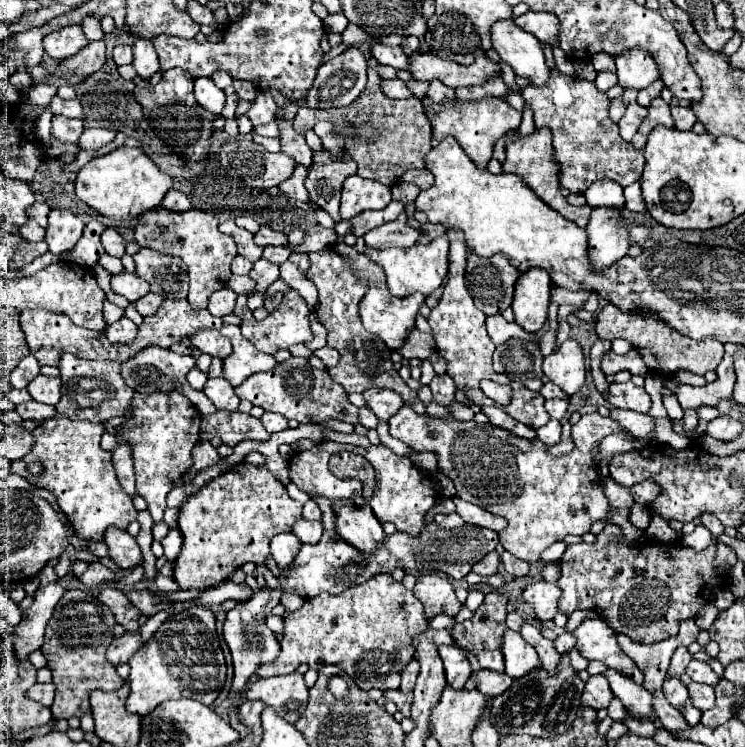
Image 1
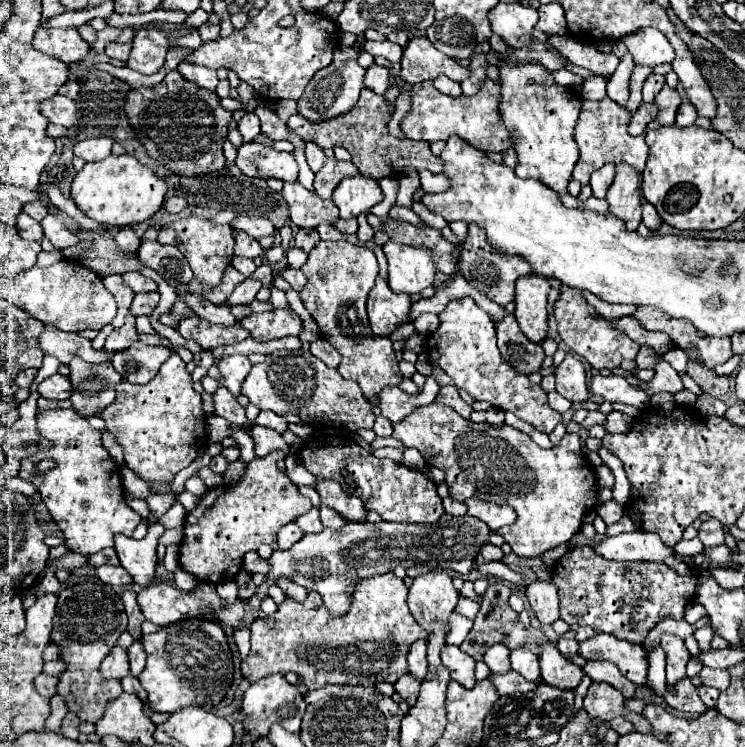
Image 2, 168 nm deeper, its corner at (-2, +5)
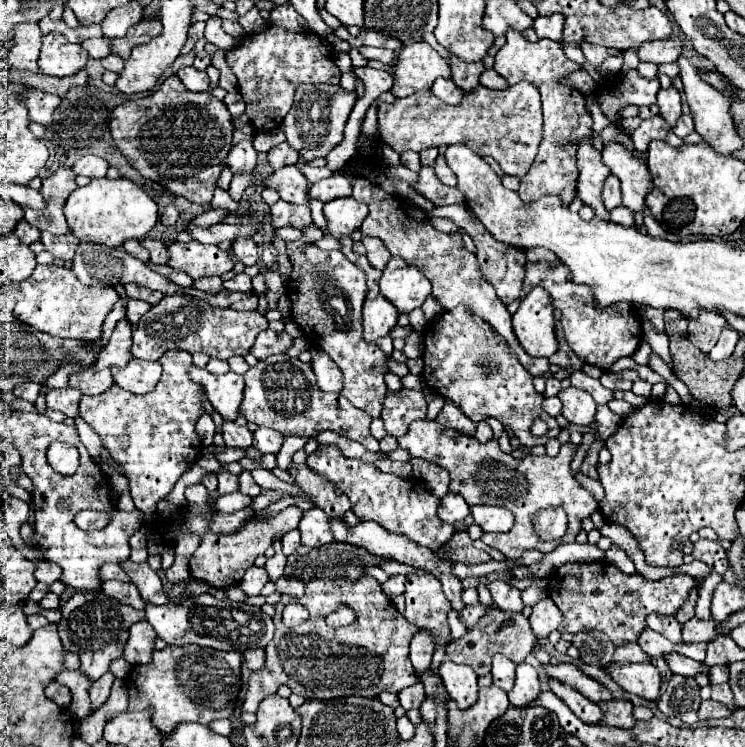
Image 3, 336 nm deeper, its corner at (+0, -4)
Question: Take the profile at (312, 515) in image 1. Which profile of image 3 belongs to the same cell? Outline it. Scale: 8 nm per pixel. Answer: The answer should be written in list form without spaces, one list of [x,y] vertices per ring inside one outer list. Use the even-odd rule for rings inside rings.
[[[330,520],[330,530],[332,530],[332,536],[334,540],[338,542],[348,542],[348,544],[356,544],[356,546],[362,546],[366,548],[368,552],[372,554],[378,554],[378,556],[388,556],[388,558],[394,558],[396,562],[402,562],[402,564],[410,564],[410,566],[418,566],[418,568],[424,568],[428,572],[432,572],[440,582],[442,582],[442,588],[444,588],[444,594],[448,594],[446,598],[452,602],[452,608],[454,610],[462,610],[464,608],[464,602],[460,598],[462,594],[462,584],[458,578],[454,578],[450,574],[450,568],[452,564],[448,562],[442,562],[440,558],[436,558],[430,548],[424,546],[418,546],[416,542],[408,540],[406,536],[398,536],[398,534],[390,534],[386,532],[380,524],[374,524],[374,522],[360,522],[358,526],[348,526],[344,520]]]

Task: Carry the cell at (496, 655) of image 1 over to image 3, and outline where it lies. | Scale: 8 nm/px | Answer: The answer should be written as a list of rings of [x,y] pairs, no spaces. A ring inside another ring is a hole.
[[[498,654],[494,656],[492,660],[492,678],[494,678],[494,684],[502,690],[512,690],[514,686],[514,668],[516,664],[512,660],[508,660],[506,656]]]

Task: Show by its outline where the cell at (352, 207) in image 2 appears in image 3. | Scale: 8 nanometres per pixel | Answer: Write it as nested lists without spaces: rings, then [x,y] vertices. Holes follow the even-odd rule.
[[[352,196],[330,200],[324,204],[324,216],[328,220],[328,228],[332,236],[350,236],[368,214],[366,204],[354,200]]]

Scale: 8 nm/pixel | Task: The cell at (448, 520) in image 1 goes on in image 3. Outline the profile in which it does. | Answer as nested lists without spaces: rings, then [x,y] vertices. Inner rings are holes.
[[[446,494],[446,496],[440,500],[438,516],[440,516],[444,522],[456,524],[456,522],[462,522],[468,514],[470,514],[470,508],[468,508],[468,504],[464,502],[462,496],[458,496],[458,494]]]

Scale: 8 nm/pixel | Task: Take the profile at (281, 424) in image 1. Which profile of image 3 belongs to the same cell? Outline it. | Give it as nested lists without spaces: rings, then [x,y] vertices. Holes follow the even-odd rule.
[[[260,426],[260,428],[254,432],[254,446],[256,446],[262,454],[268,454],[268,452],[278,454],[278,450],[282,448],[282,442],[284,442],[284,436],[278,434],[278,432],[274,432],[272,428],[262,428],[262,426]]]

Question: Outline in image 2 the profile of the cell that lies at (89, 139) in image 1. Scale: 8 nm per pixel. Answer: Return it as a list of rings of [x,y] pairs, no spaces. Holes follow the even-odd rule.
[[[92,137],[92,139],[84,139],[80,143],[74,145],[74,155],[84,159],[86,163],[92,163],[92,161],[100,161],[100,159],[106,159],[110,155],[110,149],[112,149],[112,139],[108,137]]]

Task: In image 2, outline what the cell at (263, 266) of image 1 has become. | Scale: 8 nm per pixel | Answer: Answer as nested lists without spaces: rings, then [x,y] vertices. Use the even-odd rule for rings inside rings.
[[[246,277],[246,279],[232,291],[232,295],[228,297],[228,303],[230,303],[230,305],[248,305],[248,303],[252,303],[252,301],[256,299],[256,293],[260,291],[260,287],[262,287],[260,281],[252,279],[252,277]]]

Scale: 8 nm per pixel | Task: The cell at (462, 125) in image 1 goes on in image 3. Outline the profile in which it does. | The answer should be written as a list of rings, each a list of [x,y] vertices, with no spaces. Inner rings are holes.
[[[520,82],[520,84],[508,86],[506,90],[492,90],[492,88],[478,86],[470,94],[464,94],[464,98],[458,106],[444,104],[442,100],[438,100],[432,94],[432,90],[418,90],[406,98],[396,98],[392,104],[380,102],[380,106],[378,106],[380,138],[386,144],[390,144],[396,152],[406,152],[406,150],[420,152],[420,150],[426,150],[432,146],[438,148],[438,146],[450,146],[450,144],[464,144],[482,158],[492,156],[506,174],[520,176],[520,178],[528,172],[530,164],[536,158],[536,152],[538,152],[538,146],[542,140],[542,127],[543,114],[540,92],[530,82]]]

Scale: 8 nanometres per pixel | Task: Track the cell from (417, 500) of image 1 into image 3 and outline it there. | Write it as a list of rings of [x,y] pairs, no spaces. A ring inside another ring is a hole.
[[[318,446],[318,450],[308,456],[306,464],[316,474],[328,478],[336,488],[340,488],[350,498],[352,510],[360,520],[372,520],[380,524],[382,528],[386,528],[388,532],[402,534],[430,550],[432,548],[436,550],[454,534],[454,526],[438,518],[440,498],[436,498],[418,480],[404,480],[394,474],[384,474],[376,470],[372,464],[366,464],[362,460],[344,458],[340,450],[334,446]],[[362,468],[368,468],[368,470],[362,470]]]

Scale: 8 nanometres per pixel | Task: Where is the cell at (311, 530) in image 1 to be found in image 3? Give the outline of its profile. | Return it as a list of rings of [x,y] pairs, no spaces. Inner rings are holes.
[[[312,508],[308,512],[304,512],[302,520],[300,520],[300,534],[302,534],[302,544],[304,546],[320,546],[320,544],[328,544],[332,542],[332,534],[330,534],[330,528],[328,528],[328,516],[320,510],[320,508]]]

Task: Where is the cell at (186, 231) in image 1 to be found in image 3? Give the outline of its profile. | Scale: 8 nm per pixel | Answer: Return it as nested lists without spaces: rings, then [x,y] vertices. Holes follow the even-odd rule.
[[[174,242],[168,246],[168,266],[174,270],[182,270],[194,280],[204,276],[222,276],[224,272],[232,270],[232,258],[220,246],[192,242]]]

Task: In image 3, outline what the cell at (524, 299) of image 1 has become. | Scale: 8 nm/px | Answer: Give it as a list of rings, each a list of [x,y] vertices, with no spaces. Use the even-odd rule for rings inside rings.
[[[534,286],[522,300],[512,316],[512,328],[530,356],[552,356],[558,350],[554,336],[554,306],[544,288]]]

